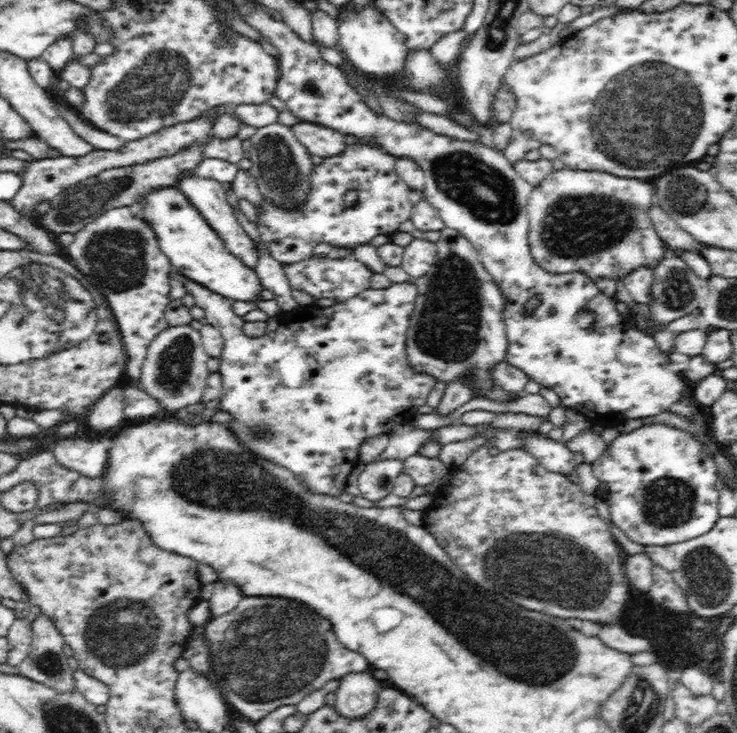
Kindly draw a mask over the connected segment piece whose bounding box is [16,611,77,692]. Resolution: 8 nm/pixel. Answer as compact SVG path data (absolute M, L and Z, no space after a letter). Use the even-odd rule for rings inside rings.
M42 611L30 625L33 632L32 646L28 656L17 665L17 674L35 680L40 684L46 684L48 688L55 688L56 692L77 690L77 682L72 677L73 672L70 669L70 664L66 662L68 657L64 653L65 640L55 624Z

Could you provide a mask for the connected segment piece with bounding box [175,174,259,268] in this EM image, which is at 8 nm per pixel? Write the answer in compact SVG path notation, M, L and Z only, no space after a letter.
M184 174L176 185L178 189L189 198L189 201L199 210L205 221L216 231L223 240L225 247L238 257L244 264L255 268L259 256L256 253L255 242L236 219L232 206L226 199L226 193L222 189L222 183L213 178L204 178L197 174Z

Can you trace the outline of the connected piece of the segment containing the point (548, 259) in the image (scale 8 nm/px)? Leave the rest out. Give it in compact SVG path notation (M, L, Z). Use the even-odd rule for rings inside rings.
M565 167L552 170L528 196L528 242L534 260L550 274L582 272L592 280L610 277L624 278L637 268L655 267L668 256L665 242L658 236L650 220L649 208L655 204L655 188L652 182L640 182L634 178L614 176L610 172L576 170Z

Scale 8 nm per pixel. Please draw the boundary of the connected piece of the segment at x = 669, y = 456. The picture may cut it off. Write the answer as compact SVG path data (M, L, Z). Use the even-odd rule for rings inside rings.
M652 424L648 426L644 425L642 428L638 428L638 430L634 430L630 433L620 433L616 439L607 445L603 454L592 462L591 467L594 471L594 476L600 481L598 496L608 503L611 522L613 522L616 528L620 528L632 542L636 542L636 544L659 547L668 546L668 544L682 543L685 540L706 534L706 532L714 528L714 524L716 524L716 521L721 517L717 507L721 487L719 468L716 466L713 457L704 451L702 443L680 428L673 428L666 424Z

